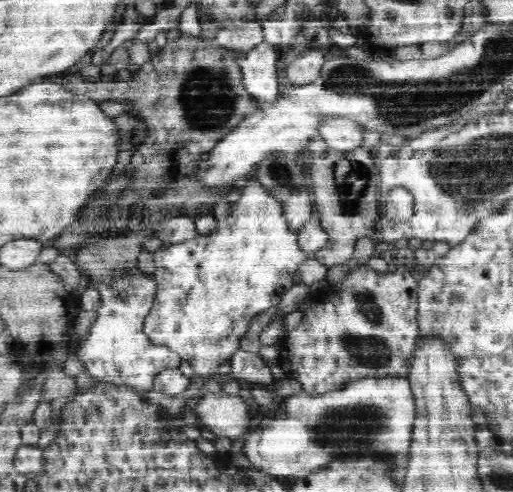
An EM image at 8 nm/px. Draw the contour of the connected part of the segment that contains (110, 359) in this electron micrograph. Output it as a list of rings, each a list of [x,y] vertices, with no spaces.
[[[136,268],[120,281],[107,286],[87,283],[99,290],[102,303],[88,335],[73,338],[72,353],[82,361],[84,372],[95,381],[124,386],[141,394],[153,389],[153,381],[159,373],[178,369],[181,357],[167,345],[152,343],[144,331],[146,316],[152,311],[156,299],[157,281],[154,277],[144,275]]]

